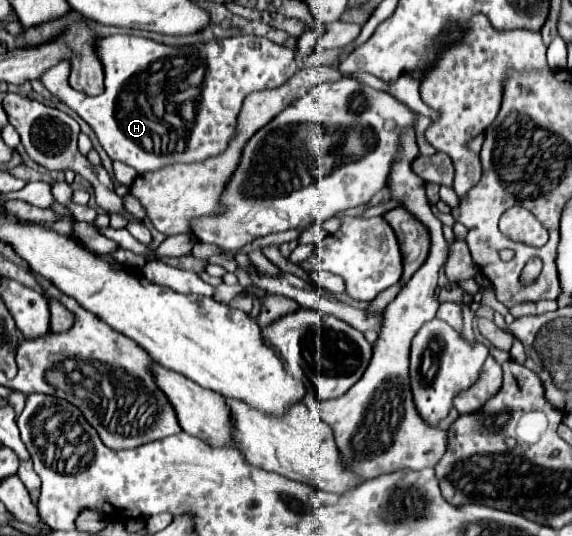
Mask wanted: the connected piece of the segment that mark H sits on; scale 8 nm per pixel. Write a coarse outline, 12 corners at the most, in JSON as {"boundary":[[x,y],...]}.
{"boundary":[[256,35],[96,39],[104,93],[40,81],[140,175],[224,153],[300,71]]}

